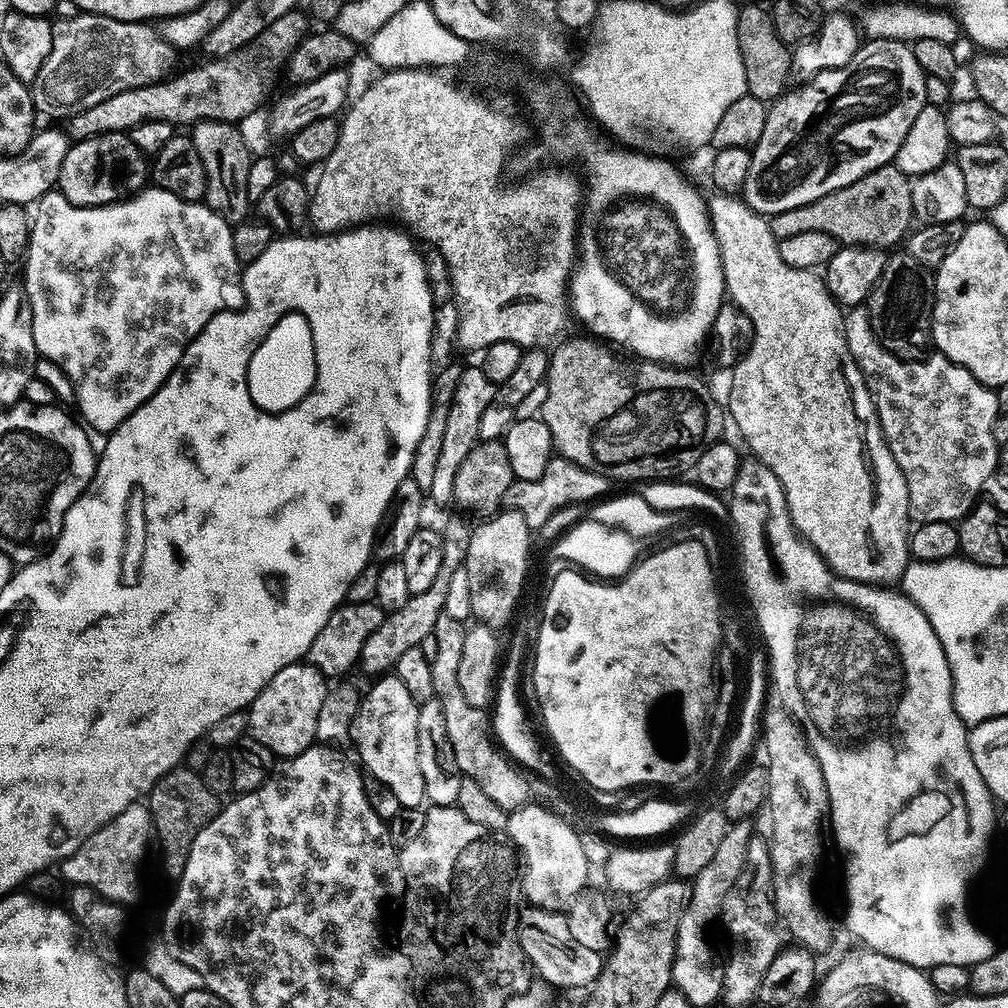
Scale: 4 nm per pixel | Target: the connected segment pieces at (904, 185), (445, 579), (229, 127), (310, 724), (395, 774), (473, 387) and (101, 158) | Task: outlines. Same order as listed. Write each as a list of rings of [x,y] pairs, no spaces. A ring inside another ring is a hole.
[[[895,163],[884,164],[878,170],[858,178],[858,182],[850,182],[850,186],[842,186],[814,202],[806,202],[806,206],[794,206],[794,210],[782,210],[782,214],[774,214],[770,217],[772,232],[777,241],[781,241],[795,238],[797,234],[809,230],[822,230],[824,234],[830,234],[844,246],[891,249],[891,244],[898,243],[900,239],[901,243],[909,235],[914,224],[912,183],[905,172],[896,168]]]
[[[452,516],[445,522],[444,528],[442,527],[442,535],[444,538],[442,566],[437,576],[434,577],[434,583],[427,590],[422,590],[422,594],[411,596],[406,606],[402,606],[402,610],[385,615],[382,626],[378,626],[378,630],[374,630],[370,638],[366,638],[366,646],[362,646],[362,654],[358,661],[361,669],[364,667],[366,671],[376,672],[375,674],[384,674],[395,669],[398,658],[402,658],[405,650],[420,647],[422,638],[426,638],[426,634],[434,630],[434,622],[438,622],[438,618],[444,615],[446,594],[450,591],[450,578],[454,578],[454,570],[464,566],[466,550],[470,546],[472,537],[472,528],[462,517]]]
[[[201,120],[193,125],[191,138],[195,150],[202,159],[205,172],[204,202],[208,208],[218,213],[230,225],[243,223],[249,216],[252,201],[249,198],[247,179],[252,165],[253,155],[248,144],[236,124],[218,122],[217,120]]]
[[[297,662],[278,670],[246,709],[248,732],[277,758],[302,754],[317,743],[318,710],[322,710],[329,687],[329,681],[313,664]]]
[[[384,674],[369,692],[363,693],[360,709],[356,715],[356,723],[352,729],[351,743],[356,744],[356,752],[360,755],[359,763],[369,777],[373,776],[380,784],[385,784],[392,791],[395,802],[401,808],[418,808],[425,803],[424,778],[420,765],[420,751],[418,750],[418,714],[420,704],[410,698],[410,690],[402,686],[402,682],[395,674]]]
[[[465,367],[458,380],[458,386],[455,387],[453,402],[450,403],[450,414],[452,422],[450,428],[446,428],[443,435],[442,450],[439,453],[438,467],[435,469],[434,482],[431,483],[427,495],[436,504],[453,503],[452,491],[454,490],[454,478],[458,474],[458,466],[462,466],[462,461],[474,446],[480,443],[480,427],[482,426],[482,414],[486,414],[486,406],[495,398],[498,391],[497,385],[486,378],[483,367],[476,368]]]
[[[111,132],[92,136],[89,140],[77,140],[69,147],[62,162],[58,190],[79,208],[97,208],[136,195],[149,180],[149,157],[142,150],[138,150],[138,146],[134,146],[131,135]]]

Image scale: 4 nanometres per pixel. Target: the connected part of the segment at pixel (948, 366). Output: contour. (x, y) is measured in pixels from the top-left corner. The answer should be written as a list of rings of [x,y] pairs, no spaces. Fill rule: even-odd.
[[[852,306],[847,309],[844,333],[846,346],[850,346],[850,354],[860,367],[872,396],[884,440],[906,478],[911,519],[922,524],[963,520],[983,493],[986,478],[990,478],[996,468],[998,445],[994,440],[994,424],[1002,412],[997,393],[987,384],[978,382],[970,370],[950,362],[950,358],[945,356],[932,354],[918,360],[898,358],[880,344],[870,326],[867,307]]]

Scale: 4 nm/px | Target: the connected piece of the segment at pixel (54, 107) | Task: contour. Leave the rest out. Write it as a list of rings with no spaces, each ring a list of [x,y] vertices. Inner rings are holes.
[[[73,14],[67,18],[60,18],[52,26],[50,54],[46,57],[46,62],[42,62],[42,70],[38,70],[38,74],[32,79],[32,101],[41,117],[53,116],[54,119],[63,121],[75,112],[90,110],[90,106],[106,102],[106,98],[114,98],[114,94],[122,94],[126,90],[134,90],[147,84],[156,84],[173,75],[177,67],[176,56],[177,49],[148,22],[115,20],[109,16],[95,14]]]

